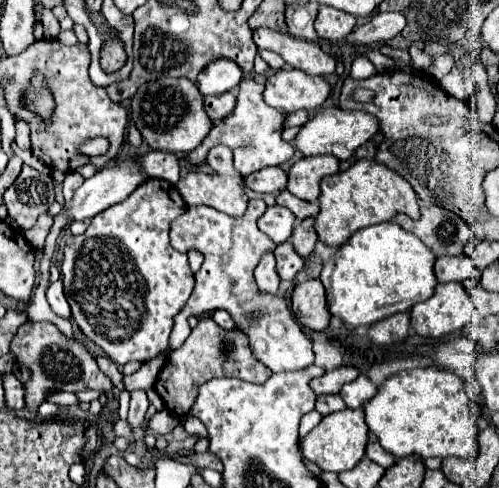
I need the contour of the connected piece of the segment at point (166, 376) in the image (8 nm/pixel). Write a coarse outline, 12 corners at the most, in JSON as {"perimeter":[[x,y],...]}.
{"perimeter":[[202,318],[170,352],[154,390],[188,412],[198,384],[234,376],[262,384],[272,372],[242,332]]}

